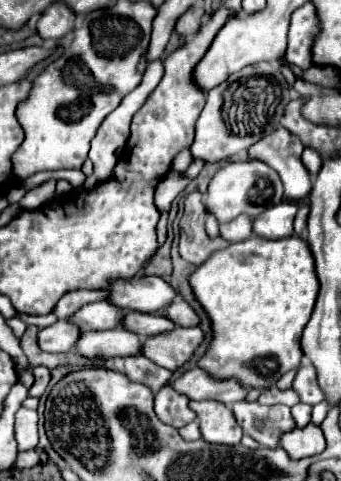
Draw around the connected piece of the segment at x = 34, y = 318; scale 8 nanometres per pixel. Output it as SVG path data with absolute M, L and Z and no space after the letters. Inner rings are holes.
M21 313L21 321L25 321L27 325L37 325L39 329L47 327L47 325L53 325L57 321L55 313L49 313L49 315L27 315L27 313Z

